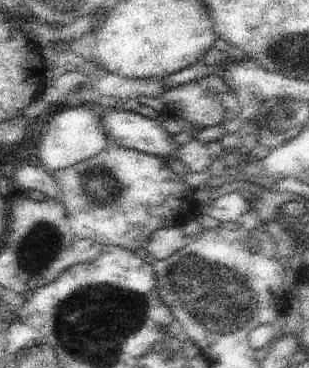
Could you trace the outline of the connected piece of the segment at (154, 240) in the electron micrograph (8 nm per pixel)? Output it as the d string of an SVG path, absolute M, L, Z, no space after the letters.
M181 226L165 227L151 234L145 249L149 253L149 259L164 260L183 249L187 242L188 237L183 235Z

